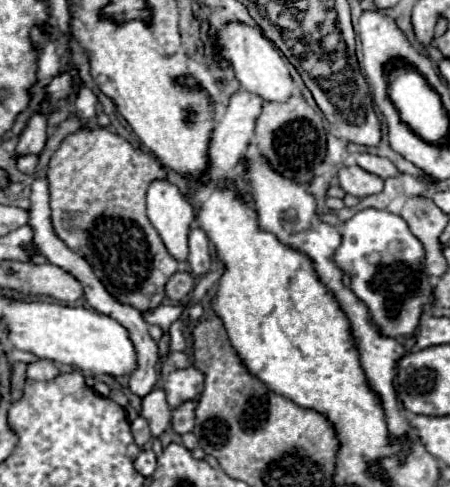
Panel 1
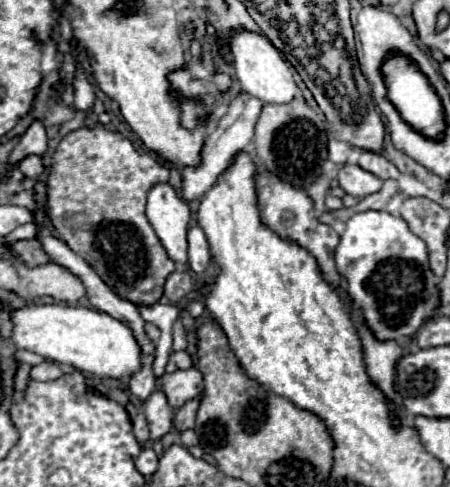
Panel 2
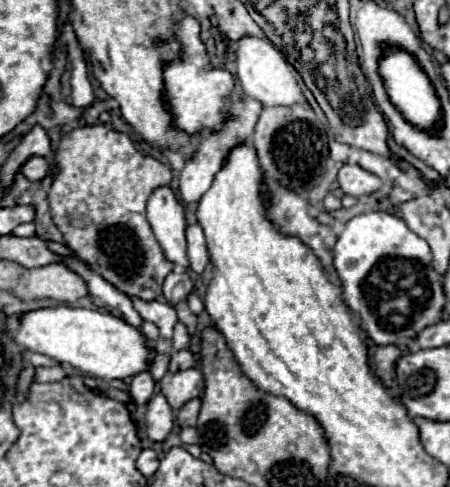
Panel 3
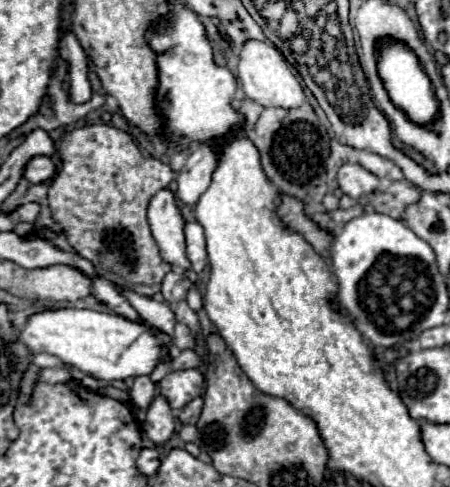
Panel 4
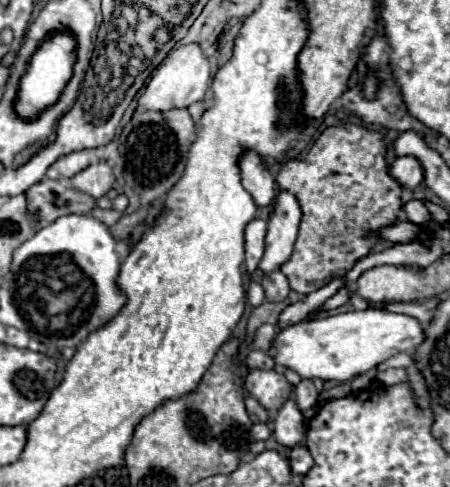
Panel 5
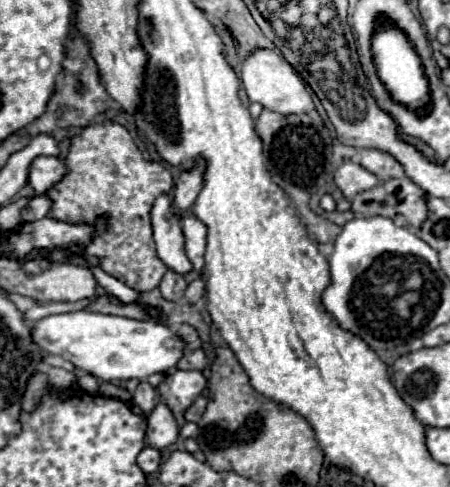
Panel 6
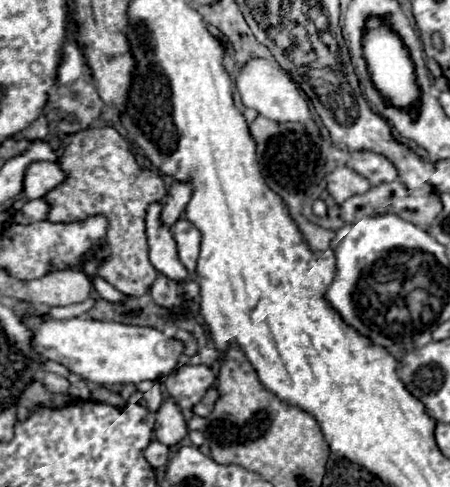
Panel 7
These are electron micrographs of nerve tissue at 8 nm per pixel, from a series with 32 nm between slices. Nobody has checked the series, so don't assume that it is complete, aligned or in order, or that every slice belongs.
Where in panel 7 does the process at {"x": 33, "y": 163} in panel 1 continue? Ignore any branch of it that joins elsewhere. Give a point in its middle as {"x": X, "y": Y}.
{"x": 42, "y": 176}

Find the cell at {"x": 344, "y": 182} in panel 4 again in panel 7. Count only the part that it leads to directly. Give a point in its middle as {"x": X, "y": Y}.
{"x": 344, "y": 183}

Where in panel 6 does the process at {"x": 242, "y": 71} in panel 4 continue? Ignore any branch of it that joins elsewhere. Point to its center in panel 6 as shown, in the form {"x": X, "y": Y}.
{"x": 269, "y": 80}

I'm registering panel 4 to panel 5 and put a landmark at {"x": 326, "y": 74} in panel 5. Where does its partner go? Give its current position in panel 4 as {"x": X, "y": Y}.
{"x": 123, "y": 74}

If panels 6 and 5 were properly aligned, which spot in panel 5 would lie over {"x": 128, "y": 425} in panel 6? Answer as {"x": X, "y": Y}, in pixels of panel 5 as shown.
{"x": 321, "y": 425}

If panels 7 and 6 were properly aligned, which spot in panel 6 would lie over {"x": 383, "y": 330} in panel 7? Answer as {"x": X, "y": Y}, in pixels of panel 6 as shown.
{"x": 376, "y": 335}

